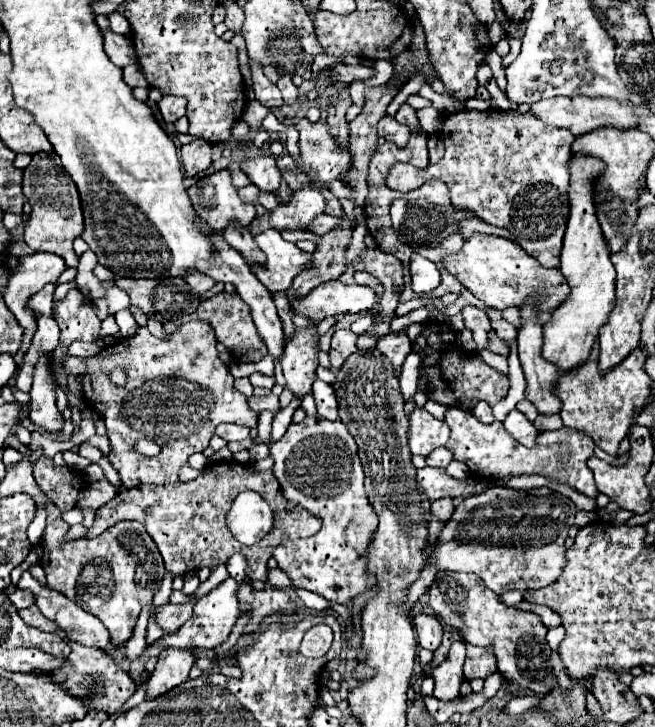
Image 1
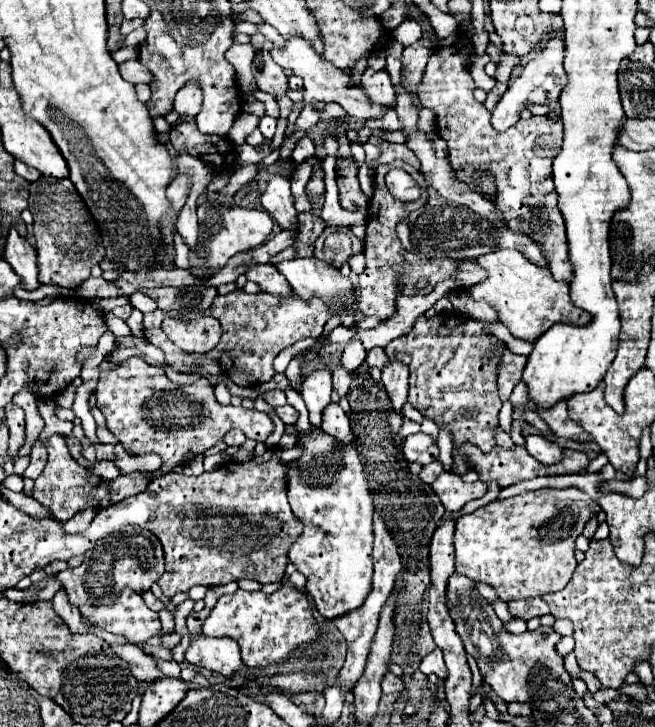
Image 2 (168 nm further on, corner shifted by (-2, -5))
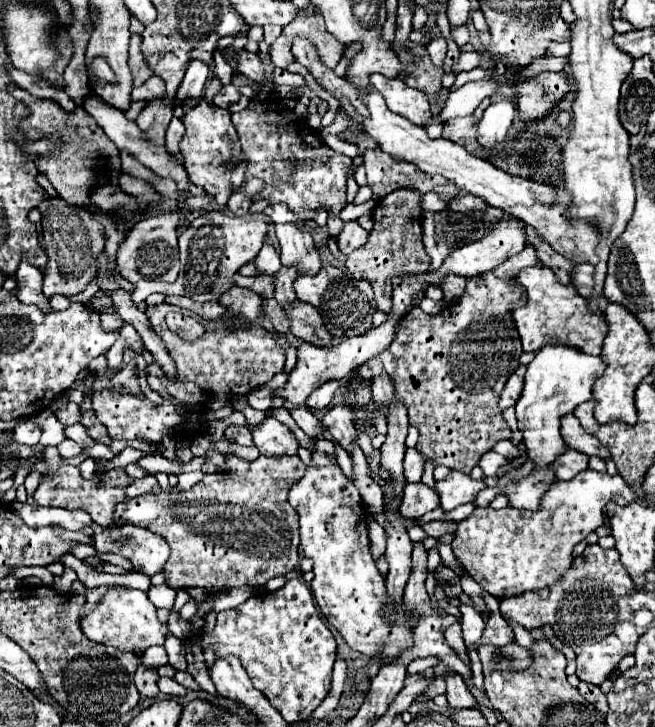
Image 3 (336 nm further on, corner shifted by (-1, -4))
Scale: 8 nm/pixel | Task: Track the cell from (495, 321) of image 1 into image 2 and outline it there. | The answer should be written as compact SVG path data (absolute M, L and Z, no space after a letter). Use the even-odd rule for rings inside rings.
M465 290L451 292L449 300L455 306L455 312L459 312L467 318L473 318L473 320L479 320L479 322L499 322L499 314L489 304L471 300Z

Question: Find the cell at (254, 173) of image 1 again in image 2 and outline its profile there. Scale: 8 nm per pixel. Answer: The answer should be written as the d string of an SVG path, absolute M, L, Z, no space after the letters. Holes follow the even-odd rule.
M273 174L267 182L267 188L261 192L261 204L281 228L293 228L297 224L297 210L289 190L289 178Z

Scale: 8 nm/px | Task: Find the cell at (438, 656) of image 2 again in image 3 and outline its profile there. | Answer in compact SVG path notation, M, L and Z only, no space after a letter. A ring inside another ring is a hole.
M448 671L444 675L444 679L446 679L446 685L448 685L446 697L448 697L450 707L456 707L456 709L474 709L476 707L474 697L470 695L468 687L464 685L464 681L462 681L462 677L458 673Z

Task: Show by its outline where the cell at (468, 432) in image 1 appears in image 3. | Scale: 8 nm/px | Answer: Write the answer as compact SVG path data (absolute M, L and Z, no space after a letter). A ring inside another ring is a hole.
M486 451L484 455L482 455L482 459L480 459L480 467L482 467L482 471L484 471L484 475L496 475L496 471L504 465L504 463L508 463L508 459L504 457L504 455L498 455L496 451Z

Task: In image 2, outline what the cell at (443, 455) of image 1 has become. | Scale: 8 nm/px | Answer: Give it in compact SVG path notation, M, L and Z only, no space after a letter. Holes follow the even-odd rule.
M433 460L431 464L427 464L427 466L423 466L423 470L421 470L421 474L419 474L419 478L425 482L425 484L431 484L439 474L443 474L445 470L443 470L443 464L439 462L439 460Z

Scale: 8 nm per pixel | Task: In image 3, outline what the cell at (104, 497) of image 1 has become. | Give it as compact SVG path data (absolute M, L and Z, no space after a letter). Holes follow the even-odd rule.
M154 475L136 479L136 481L128 487L128 495L130 495L130 497L140 497L140 495L146 495L146 493L156 493L156 491L158 491L158 481L156 481Z

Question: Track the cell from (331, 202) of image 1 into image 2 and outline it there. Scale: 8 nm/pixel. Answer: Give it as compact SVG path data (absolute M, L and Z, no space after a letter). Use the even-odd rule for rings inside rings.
M315 210L299 214L299 234L297 234L297 256L313 256L313 244L323 232L325 222L321 216L315 216Z

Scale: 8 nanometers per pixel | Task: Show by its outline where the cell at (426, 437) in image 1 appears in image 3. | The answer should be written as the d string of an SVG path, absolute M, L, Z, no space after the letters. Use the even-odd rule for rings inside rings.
M406 449L406 457L404 457L404 477L408 483L420 483L422 479L422 471L424 471L424 459L422 455L418 455L416 449Z

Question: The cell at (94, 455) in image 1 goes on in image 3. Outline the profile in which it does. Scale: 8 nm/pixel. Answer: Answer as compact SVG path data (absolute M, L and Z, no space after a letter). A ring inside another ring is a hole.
M66 439L66 441L62 441L62 443L58 445L58 453L60 453L62 457L76 457L76 455L80 455L80 451L82 451L82 447L80 447L78 443L70 441L70 439Z

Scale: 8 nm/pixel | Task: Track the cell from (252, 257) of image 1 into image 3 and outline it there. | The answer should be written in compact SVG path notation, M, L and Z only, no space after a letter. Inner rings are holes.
M298 301L296 305L288 305L286 317L290 323L292 335L296 335L298 339L304 339L306 343L316 345L316 347L330 345L332 333L324 327L320 313L314 307L310 307L308 303Z

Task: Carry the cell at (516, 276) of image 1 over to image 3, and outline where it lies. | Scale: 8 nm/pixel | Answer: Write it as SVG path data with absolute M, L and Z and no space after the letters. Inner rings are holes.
M530 267L518 275L518 283L528 291L528 303L514 311L514 321L526 353L536 353L544 345L568 345L588 355L600 355L602 341L608 331L604 317L588 309L588 301L578 295L574 285L558 283L556 275L548 267Z

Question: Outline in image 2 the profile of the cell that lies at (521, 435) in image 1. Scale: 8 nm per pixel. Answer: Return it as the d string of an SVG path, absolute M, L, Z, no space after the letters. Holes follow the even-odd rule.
M537 434L525 436L525 448L541 464L555 464L561 460L561 448L543 436Z

